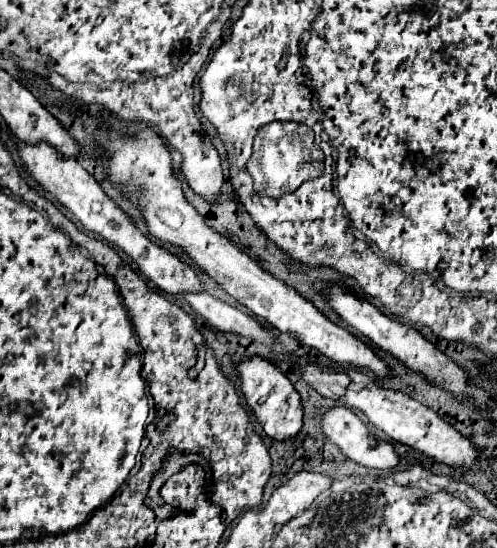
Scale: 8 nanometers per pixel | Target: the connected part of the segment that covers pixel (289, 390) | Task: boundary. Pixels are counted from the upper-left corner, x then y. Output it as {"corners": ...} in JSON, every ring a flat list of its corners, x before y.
{"corners":[[261,357,245,359,243,363,237,365,239,377,241,377,241,389,245,393,247,405,257,417,257,423,263,427,263,431,275,439,275,441,287,441,293,439,303,425,303,407,299,401,299,393,291,385,291,381,269,361]]}

